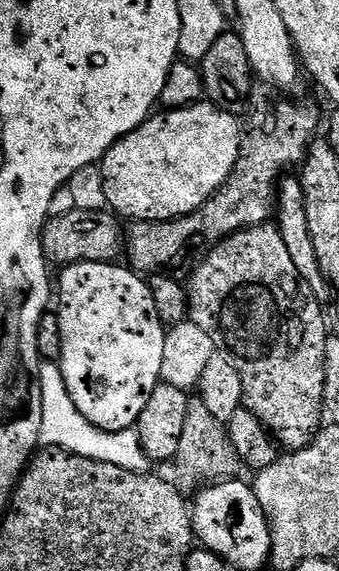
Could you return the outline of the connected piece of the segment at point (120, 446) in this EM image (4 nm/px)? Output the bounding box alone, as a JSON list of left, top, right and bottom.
[39,362,151,472]

